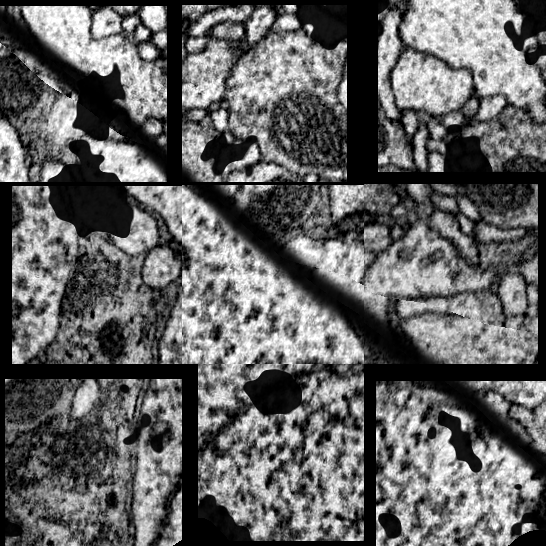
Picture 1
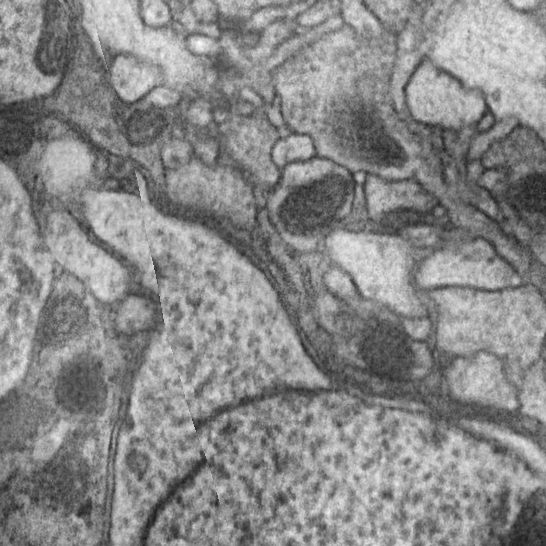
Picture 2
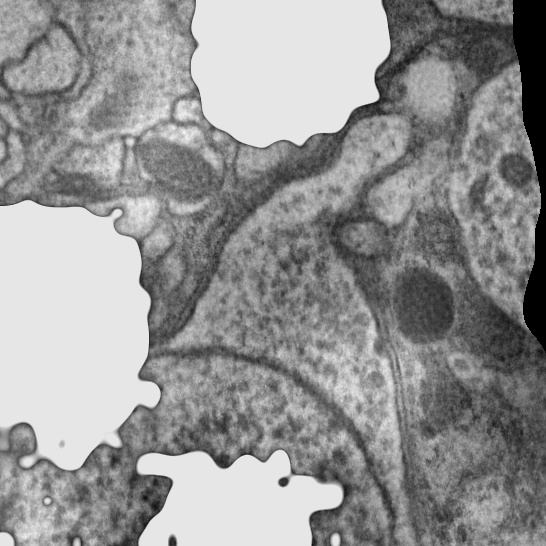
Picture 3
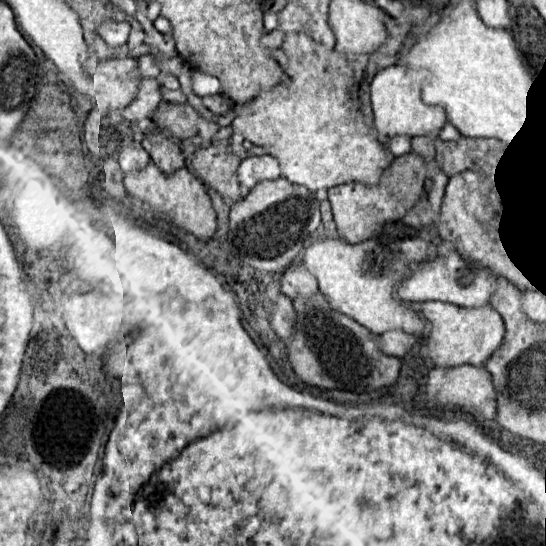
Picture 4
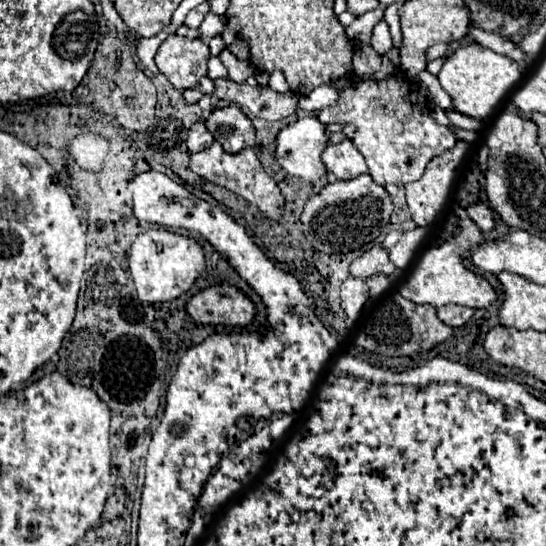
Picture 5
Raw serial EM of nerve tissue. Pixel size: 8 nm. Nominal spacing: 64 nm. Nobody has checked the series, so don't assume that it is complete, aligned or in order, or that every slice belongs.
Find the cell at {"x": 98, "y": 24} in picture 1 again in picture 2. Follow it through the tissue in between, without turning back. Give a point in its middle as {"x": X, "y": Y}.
{"x": 156, "y": 13}

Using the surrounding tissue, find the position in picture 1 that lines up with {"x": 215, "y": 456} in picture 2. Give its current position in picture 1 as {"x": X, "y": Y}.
{"x": 258, "y": 438}

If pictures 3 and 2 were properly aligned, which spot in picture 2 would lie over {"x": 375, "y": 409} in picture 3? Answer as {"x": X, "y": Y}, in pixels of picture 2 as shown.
{"x": 135, "y": 486}

